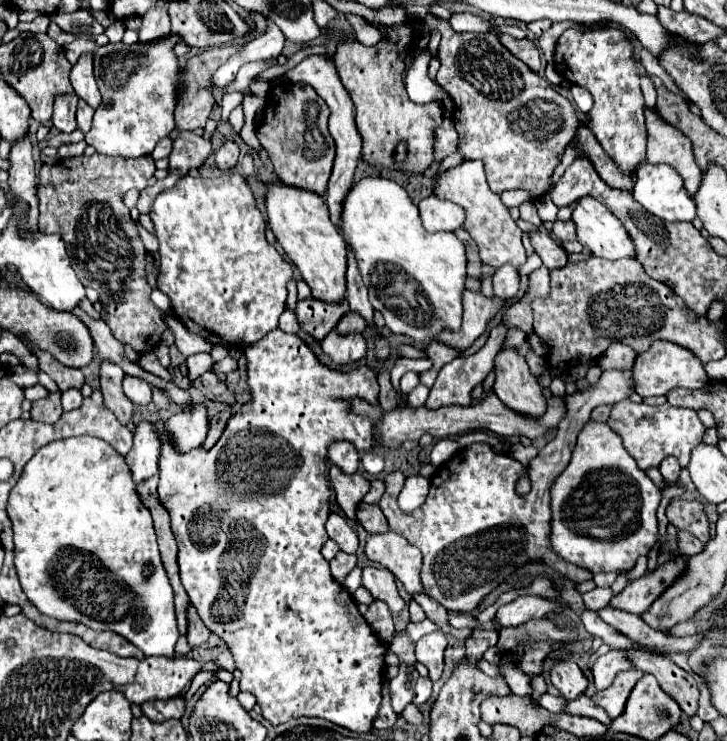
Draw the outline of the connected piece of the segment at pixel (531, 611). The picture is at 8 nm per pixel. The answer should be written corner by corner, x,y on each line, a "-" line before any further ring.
519,595
507,605
501,605
497,609
495,621
503,627
519,627
527,623
529,619
541,619
551,611
561,611
560,602
551,602
541,599
537,595

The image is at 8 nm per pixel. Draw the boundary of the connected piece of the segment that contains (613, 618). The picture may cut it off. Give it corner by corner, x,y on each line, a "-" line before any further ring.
609,605
599,609
597,613
605,623
615,627
619,633
627,635
629,639
633,639
641,645
647,645
649,649
657,649
657,651
665,651
665,653
675,653
675,651
681,653
681,651
691,651
691,647
695,647
697,639
701,639
699,633
689,635
689,637
671,637
663,631
657,631
657,629
645,625
641,615
619,611

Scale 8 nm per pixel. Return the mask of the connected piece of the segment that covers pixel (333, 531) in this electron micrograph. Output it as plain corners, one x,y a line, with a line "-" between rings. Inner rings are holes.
331,513
325,527
327,527
329,537
339,545
341,551
345,551
345,553
355,553
357,551
359,539
357,539
355,531
351,529
351,525
347,523
345,517
341,517
337,513

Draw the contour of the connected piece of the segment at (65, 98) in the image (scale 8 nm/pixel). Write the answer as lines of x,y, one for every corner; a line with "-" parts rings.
59,95
55,99
55,111
53,111
53,125
63,133
73,133
77,129
75,123
75,111
77,111
77,95

